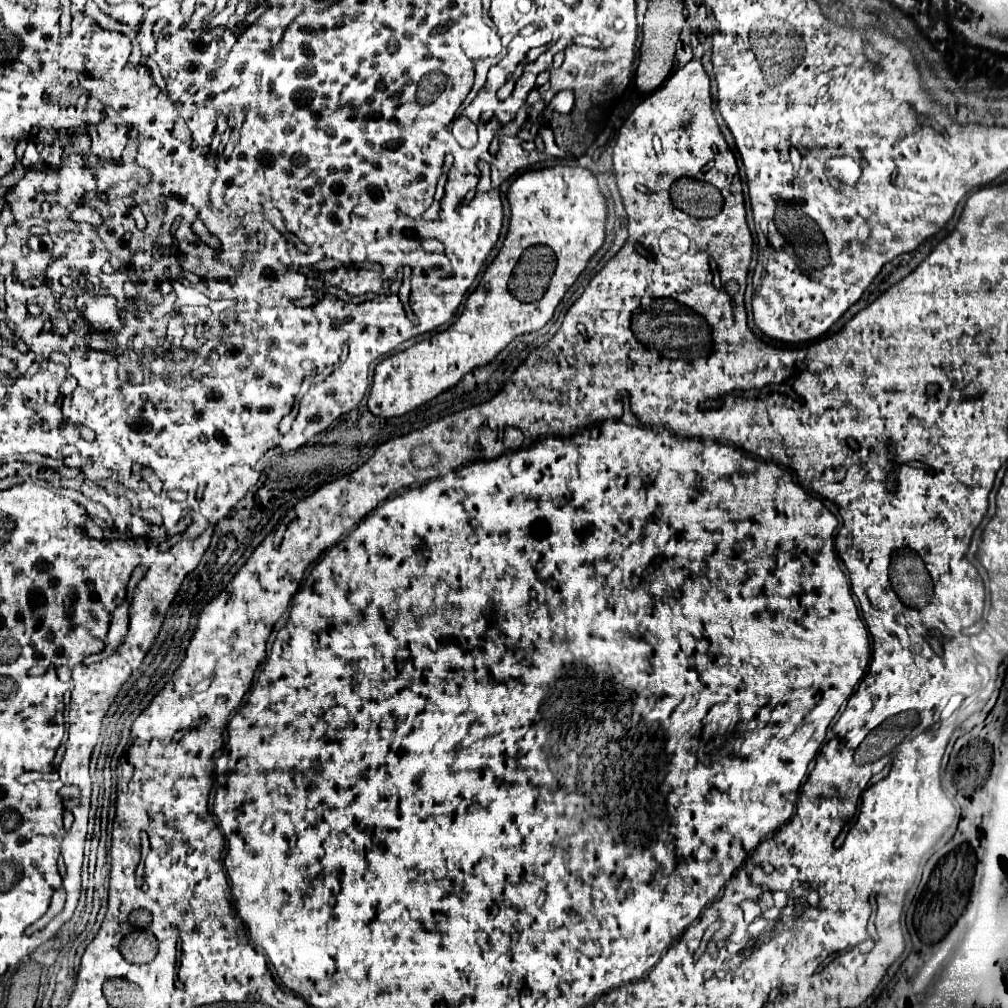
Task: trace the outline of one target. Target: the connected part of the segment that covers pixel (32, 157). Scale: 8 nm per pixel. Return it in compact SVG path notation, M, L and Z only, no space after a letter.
M31 139L22 158L23 166L30 167L37 164L39 162L40 156L41 154L38 152L36 146L33 146L33 139Z

